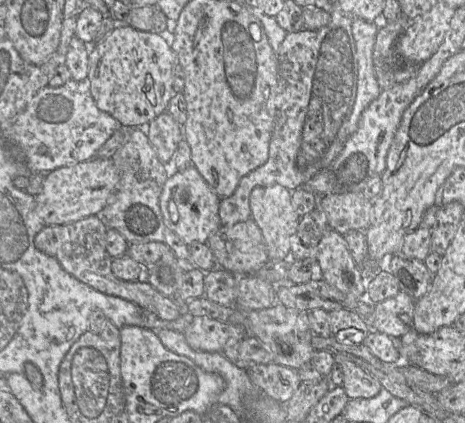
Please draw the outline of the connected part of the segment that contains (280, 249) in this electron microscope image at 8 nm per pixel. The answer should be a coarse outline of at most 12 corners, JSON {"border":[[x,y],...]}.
{"border":[[256,187],[251,219],[269,260],[290,260],[300,216],[292,191]]}

